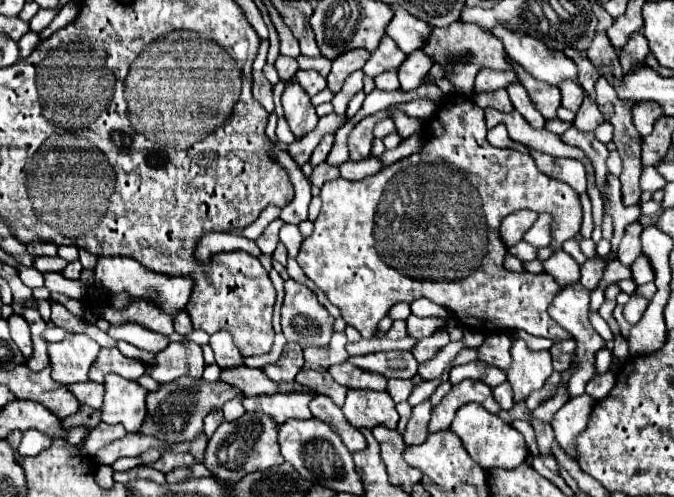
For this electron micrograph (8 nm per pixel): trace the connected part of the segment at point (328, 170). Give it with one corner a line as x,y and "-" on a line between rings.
321,163
313,169
309,181
311,185
317,185
317,187
323,187
325,181
331,181
331,179
337,179
339,177
339,167
333,167
329,163

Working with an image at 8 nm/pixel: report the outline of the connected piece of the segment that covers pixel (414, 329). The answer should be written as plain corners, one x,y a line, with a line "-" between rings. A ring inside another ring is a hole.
409,315
407,317
407,335
413,337
413,339
421,339
421,337
427,337
431,335
433,331
437,329
443,329
445,327
445,321
443,319
421,319
421,317
415,317
415,315

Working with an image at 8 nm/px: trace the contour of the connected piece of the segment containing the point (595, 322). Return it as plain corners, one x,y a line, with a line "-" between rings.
598,312
589,313
589,321
593,328
599,333
599,335
605,340
612,340
612,331
609,328
606,321
599,315

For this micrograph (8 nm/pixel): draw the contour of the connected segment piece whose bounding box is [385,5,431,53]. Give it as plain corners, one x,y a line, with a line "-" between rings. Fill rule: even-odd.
391,5
391,11
393,17
385,29
385,35
389,35
403,53
413,53
421,47
421,41
425,41
431,27
425,25
425,21
405,13
399,5

